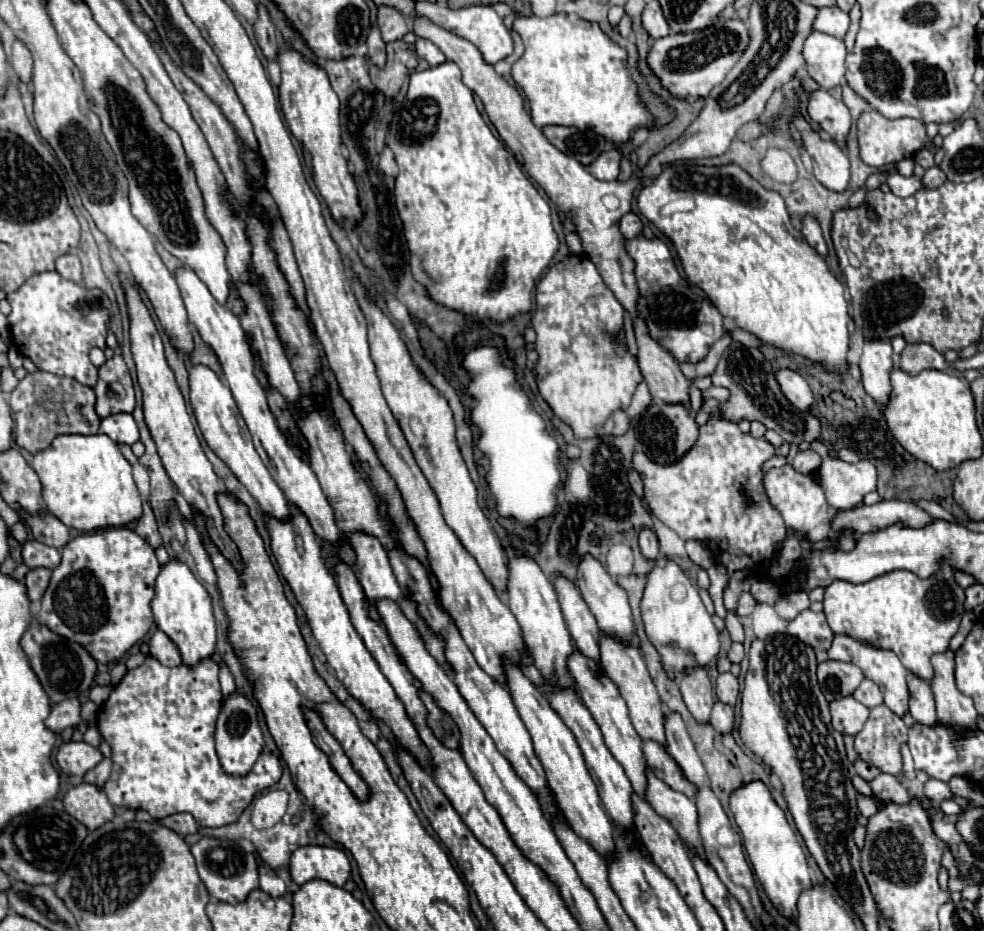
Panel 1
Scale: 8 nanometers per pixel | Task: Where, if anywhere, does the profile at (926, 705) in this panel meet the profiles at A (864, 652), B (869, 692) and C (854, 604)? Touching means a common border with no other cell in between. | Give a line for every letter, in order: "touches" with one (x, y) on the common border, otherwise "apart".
A: touches (908, 691)
B: apart
C: touches (920, 678)

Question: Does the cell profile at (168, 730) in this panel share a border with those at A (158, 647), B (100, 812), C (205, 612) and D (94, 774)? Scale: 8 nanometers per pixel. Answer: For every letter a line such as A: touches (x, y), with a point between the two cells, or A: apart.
A: touches (162, 663)
B: touches (108, 798)
C: touches (196, 664)
D: touches (110, 772)

